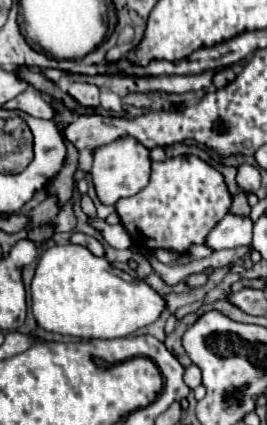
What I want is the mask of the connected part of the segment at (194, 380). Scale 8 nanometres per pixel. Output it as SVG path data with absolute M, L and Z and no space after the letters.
M191 365L191 367L185 369L184 381L191 389L195 389L197 385L201 385L201 371L199 371L197 365Z

